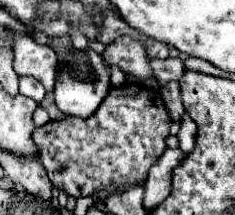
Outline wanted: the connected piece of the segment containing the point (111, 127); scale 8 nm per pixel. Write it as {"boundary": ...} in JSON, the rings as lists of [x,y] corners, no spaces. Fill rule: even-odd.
{"boundary":[[[125,82],[123,86],[119,88],[113,86],[109,90],[109,94],[105,96],[105,100],[99,104],[97,112],[91,118],[79,120],[75,116],[73,118],[65,116],[63,120],[51,120],[45,126],[35,128],[33,142],[39,150],[39,160],[45,166],[51,182],[57,188],[63,188],[73,198],[81,198],[91,196],[93,192],[109,186],[131,188],[143,184],[143,180],[147,180],[149,168],[165,152],[165,138],[169,136],[169,128],[171,116],[165,108],[161,94],[153,88],[147,88],[141,82]]]}

